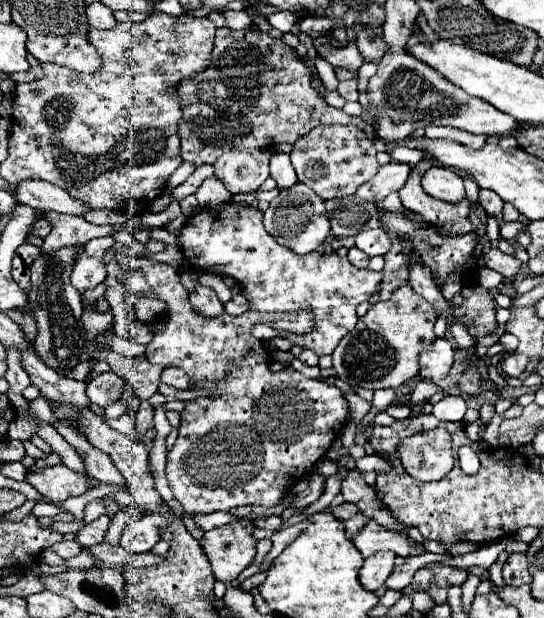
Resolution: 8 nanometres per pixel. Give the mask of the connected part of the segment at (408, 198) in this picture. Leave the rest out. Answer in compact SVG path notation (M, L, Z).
M420 162L412 170L412 176L408 178L406 186L398 192L404 208L422 214L426 218L426 222L446 230L448 234L470 232L472 224L468 222L468 210L470 210L470 202L468 200L462 200L458 204L448 204L448 202L442 202L442 200L436 200L436 198L428 196L422 190L420 178L424 176L424 172L430 166L432 166L432 162Z

